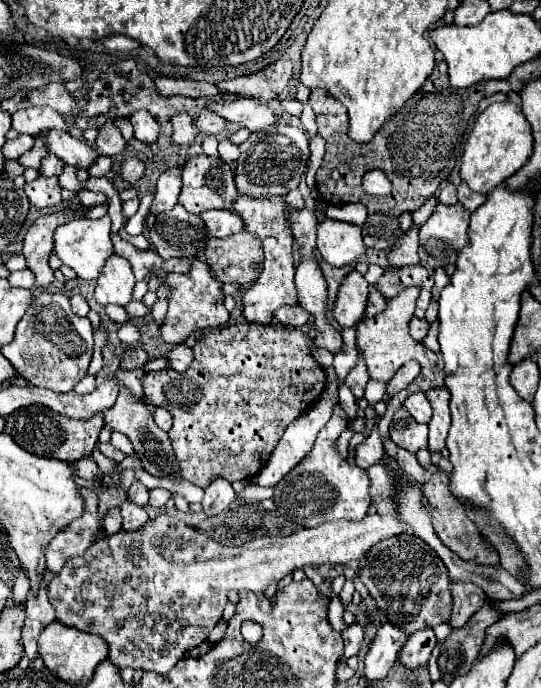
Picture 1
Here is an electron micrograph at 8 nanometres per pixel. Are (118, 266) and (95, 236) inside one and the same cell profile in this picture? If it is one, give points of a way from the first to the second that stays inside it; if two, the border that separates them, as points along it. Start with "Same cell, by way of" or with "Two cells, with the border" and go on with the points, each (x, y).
Two cells, with the border (96, 281), (103, 270), (105, 261), (114, 254)

